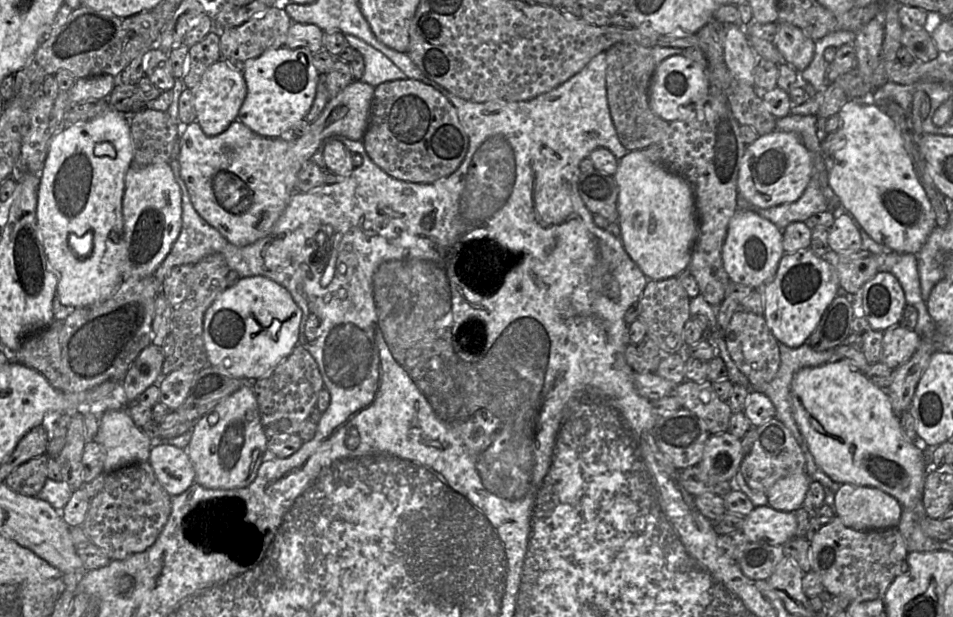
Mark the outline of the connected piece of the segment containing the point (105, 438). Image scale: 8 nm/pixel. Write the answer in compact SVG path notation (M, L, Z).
M125 409L107 410L99 417L94 439L106 454L103 472L149 461L152 441L137 427Z

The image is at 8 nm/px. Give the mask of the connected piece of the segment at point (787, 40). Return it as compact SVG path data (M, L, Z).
M778 24L778 32L772 43L784 57L785 63L797 72L804 71L813 59L815 41L791 24Z

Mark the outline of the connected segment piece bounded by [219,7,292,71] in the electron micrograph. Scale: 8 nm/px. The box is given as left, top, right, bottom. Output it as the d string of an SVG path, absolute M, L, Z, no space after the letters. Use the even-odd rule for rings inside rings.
M269 7L264 13L253 17L240 26L220 31L220 58L232 68L242 71L245 63L260 56L267 50L285 47L287 33L292 21L286 11L281 8Z

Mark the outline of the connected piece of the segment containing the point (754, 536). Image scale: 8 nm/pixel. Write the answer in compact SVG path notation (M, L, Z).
M757 506L744 518L742 533L749 542L783 546L797 535L795 512Z

